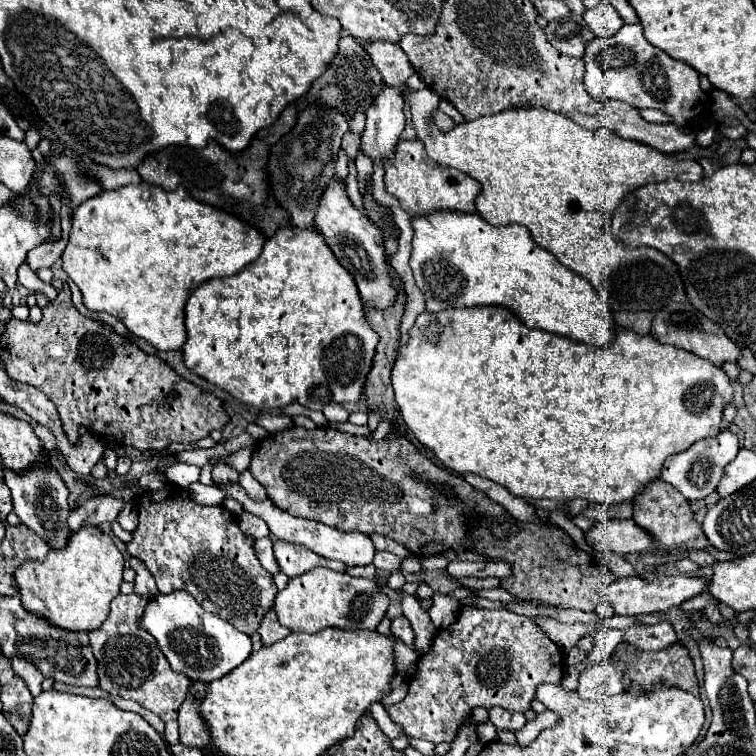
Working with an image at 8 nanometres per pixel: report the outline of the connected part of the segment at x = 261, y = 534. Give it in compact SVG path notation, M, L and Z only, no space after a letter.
M241 512L237 516L237 520L239 520L239 528L241 528L241 532L245 532L245 536L249 536L249 538L265 538L265 536L269 536L267 524L261 518L253 516L251 512Z

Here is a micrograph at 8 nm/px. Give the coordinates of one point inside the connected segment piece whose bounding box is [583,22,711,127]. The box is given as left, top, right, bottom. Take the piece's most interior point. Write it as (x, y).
(626, 67)

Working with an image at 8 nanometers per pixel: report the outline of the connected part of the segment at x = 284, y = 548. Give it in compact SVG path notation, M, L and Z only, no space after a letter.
M277 540L273 544L273 554L275 554L275 560L281 568L281 572L285 572L287 576L299 576L299 574L305 574L317 566L325 566L325 568L331 568L335 572L345 572L347 566L341 564L341 562L335 562L335 560L329 560L329 558L321 558L317 556L315 552L299 546L299 544L291 544L291 542L285 542L285 540Z

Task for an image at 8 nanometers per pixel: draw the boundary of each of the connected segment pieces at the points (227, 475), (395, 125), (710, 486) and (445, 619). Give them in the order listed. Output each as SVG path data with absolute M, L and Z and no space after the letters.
M223 462L221 464L215 464L215 468L213 468L213 480L217 484L229 486L229 484L235 484L237 478L239 478L239 472L235 468L231 468L231 466L223 464Z
M383 84L381 92L377 92L373 104L369 104L369 112L365 112L367 126L361 136L361 148L373 160L381 158L385 162L393 156L393 148L405 126L403 106L405 100L401 92L387 84Z
M721 430L717 436L699 440L691 448L687 448L685 452L669 456L663 470L661 470L661 480L675 486L687 500L691 500L691 502L701 500L717 488L717 484L723 476L723 468L737 456L737 452L739 452L737 436L729 430Z
M445 594L433 596L433 606L429 610L429 616L435 624L435 628L447 628L457 620L459 614L459 600L449 598Z

